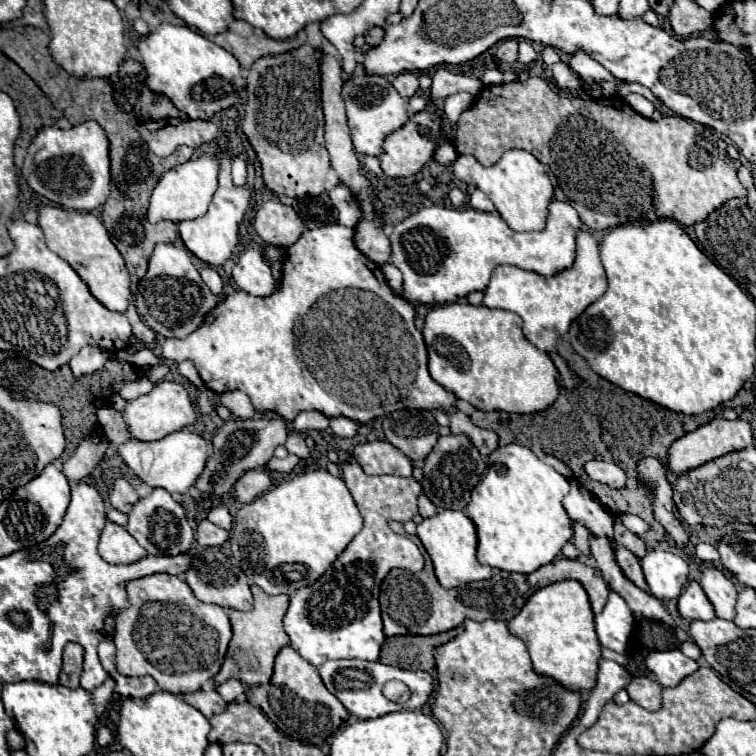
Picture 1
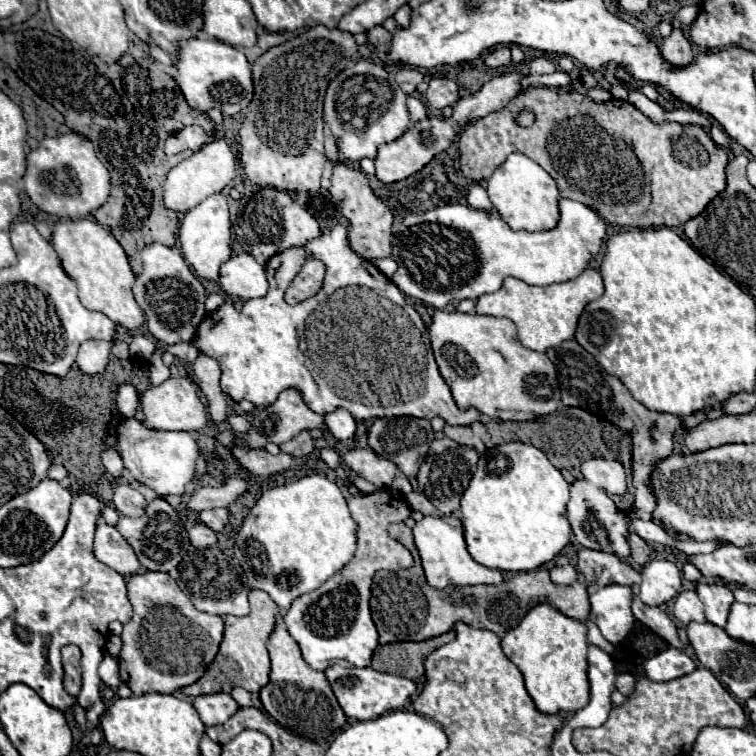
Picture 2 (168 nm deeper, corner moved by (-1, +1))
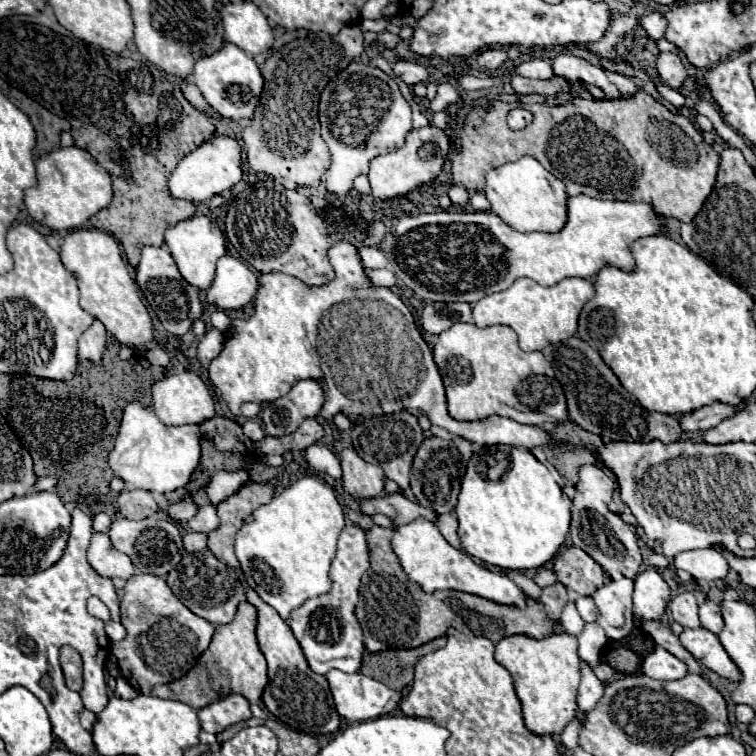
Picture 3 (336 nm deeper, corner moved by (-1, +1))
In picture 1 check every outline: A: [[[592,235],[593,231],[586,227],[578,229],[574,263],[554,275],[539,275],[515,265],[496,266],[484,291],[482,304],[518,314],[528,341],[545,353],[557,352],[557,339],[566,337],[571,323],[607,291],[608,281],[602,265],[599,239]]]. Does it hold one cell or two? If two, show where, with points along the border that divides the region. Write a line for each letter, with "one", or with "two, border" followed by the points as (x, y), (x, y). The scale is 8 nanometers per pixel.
A: one

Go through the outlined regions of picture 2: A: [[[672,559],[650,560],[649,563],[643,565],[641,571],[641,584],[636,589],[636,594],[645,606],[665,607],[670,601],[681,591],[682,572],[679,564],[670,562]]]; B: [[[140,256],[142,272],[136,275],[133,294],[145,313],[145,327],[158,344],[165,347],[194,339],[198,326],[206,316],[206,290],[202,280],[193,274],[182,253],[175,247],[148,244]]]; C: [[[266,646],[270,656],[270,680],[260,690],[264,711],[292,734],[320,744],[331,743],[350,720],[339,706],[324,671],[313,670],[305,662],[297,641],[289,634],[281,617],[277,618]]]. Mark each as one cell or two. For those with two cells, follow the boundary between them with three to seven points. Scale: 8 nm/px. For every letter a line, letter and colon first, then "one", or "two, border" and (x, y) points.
A: one
B: one
C: one

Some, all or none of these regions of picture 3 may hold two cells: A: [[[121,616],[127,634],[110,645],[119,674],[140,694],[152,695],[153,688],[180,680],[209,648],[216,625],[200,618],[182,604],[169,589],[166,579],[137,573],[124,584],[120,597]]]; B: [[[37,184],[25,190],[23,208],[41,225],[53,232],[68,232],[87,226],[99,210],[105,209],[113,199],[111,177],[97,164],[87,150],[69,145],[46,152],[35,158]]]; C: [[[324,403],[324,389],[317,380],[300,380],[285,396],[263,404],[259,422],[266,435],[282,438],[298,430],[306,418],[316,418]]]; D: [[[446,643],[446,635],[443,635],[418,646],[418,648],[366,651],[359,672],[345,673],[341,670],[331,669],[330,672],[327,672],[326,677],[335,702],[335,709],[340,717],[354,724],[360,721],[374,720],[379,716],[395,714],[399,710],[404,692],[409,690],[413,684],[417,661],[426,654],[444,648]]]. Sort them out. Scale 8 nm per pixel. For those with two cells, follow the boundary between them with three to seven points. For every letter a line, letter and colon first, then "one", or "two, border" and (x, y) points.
A: one
B: one
C: one
D: two, border (360, 670), (362, 673), (382, 681), (391, 688), (403, 692)

